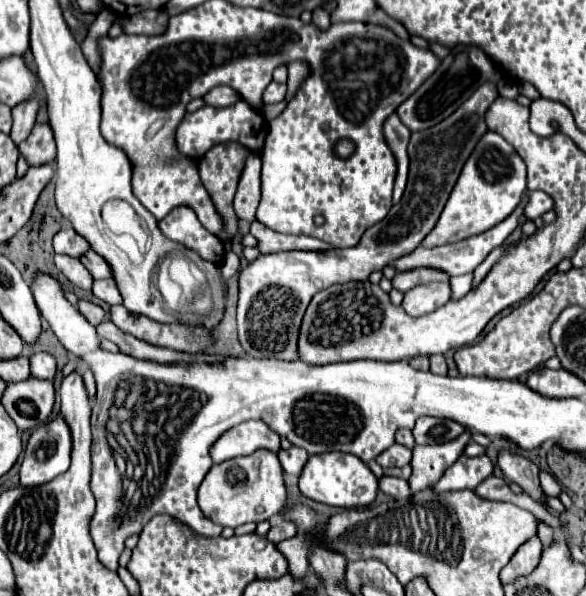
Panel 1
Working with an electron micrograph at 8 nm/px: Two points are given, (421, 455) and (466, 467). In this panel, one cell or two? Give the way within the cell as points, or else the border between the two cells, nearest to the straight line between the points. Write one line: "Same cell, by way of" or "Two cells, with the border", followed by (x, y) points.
Two cells, with the border (434, 487), (437, 481), (440, 481), (444, 472), (463, 455)

